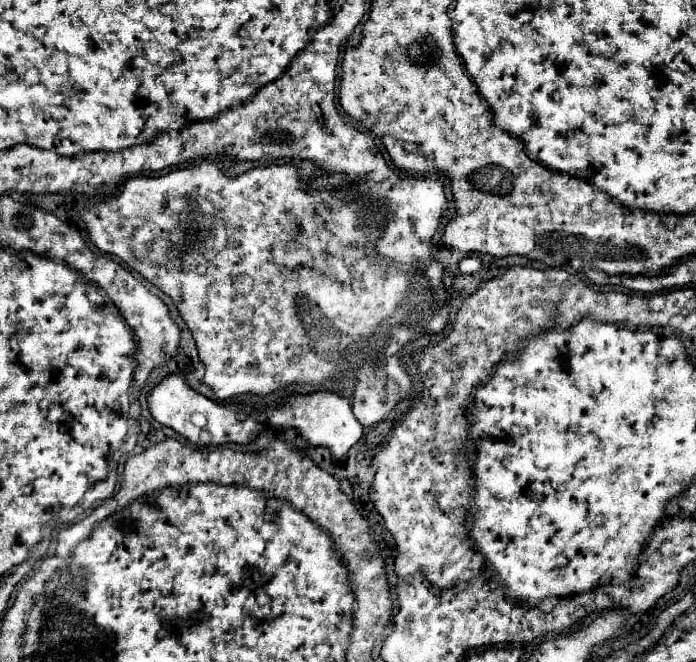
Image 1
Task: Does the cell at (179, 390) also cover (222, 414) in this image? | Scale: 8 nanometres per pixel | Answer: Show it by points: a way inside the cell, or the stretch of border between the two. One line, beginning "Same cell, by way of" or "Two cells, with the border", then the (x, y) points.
Same cell, by way of (199, 403)

